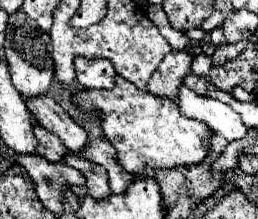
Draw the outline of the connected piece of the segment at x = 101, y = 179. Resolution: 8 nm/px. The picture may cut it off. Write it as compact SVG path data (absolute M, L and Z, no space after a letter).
M94 165L92 171L84 173L84 179L86 183L84 185L72 185L70 189L82 199L86 195L94 197L94 199L106 199L112 191L108 187L108 175L106 175L106 169L102 165Z

